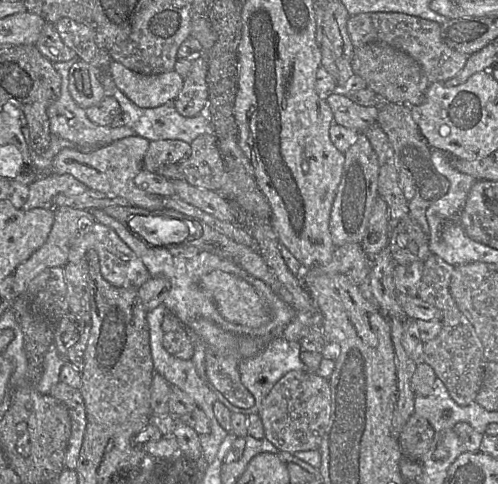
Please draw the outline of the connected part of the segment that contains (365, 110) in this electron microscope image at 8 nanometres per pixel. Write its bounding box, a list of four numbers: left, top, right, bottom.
[326,90,378,133]

